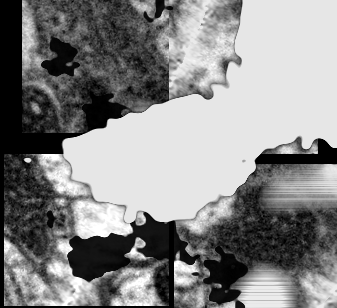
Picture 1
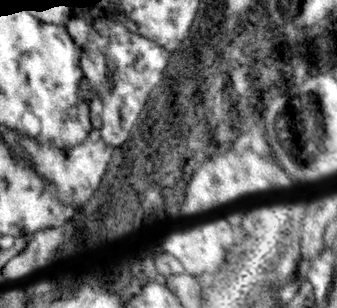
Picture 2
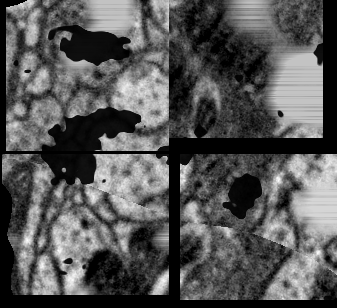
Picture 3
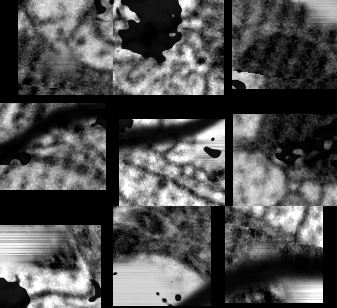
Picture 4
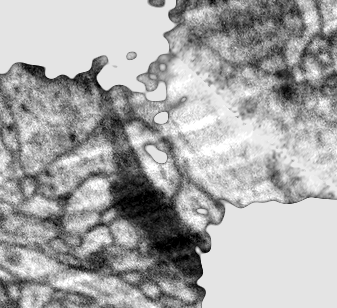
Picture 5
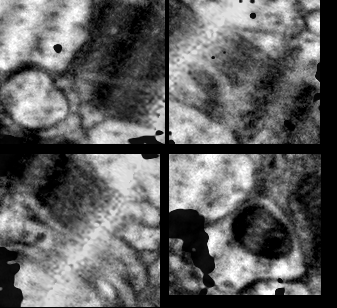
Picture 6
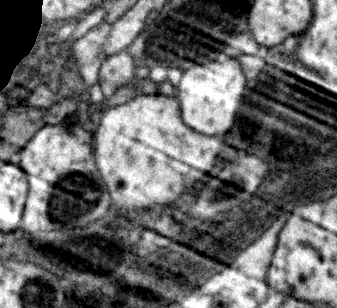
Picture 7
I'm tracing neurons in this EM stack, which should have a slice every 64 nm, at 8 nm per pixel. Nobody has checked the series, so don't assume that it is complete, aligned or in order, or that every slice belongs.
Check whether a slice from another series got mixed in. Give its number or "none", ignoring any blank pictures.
5

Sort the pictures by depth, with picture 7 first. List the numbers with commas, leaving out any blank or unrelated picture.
7, 6, 1, 2, 4, 3

